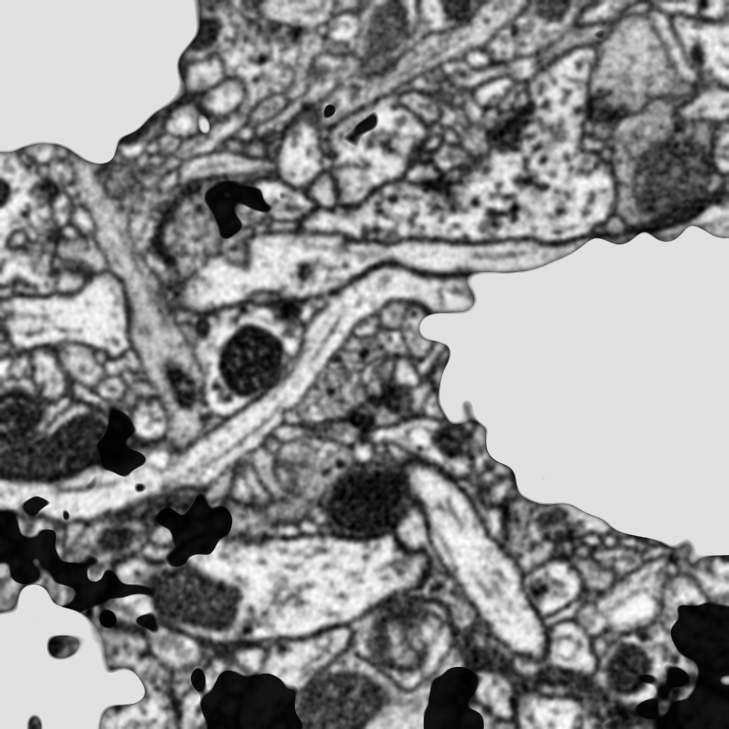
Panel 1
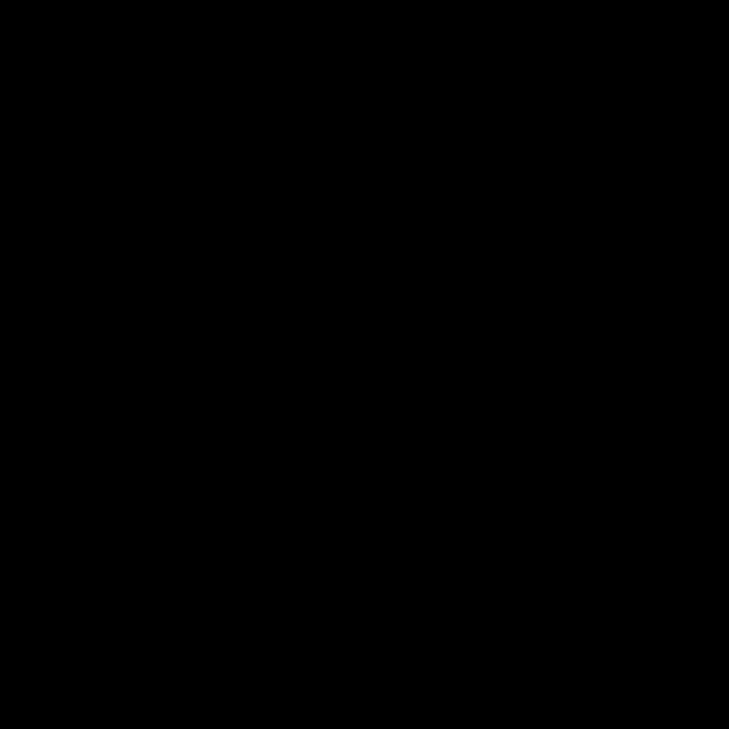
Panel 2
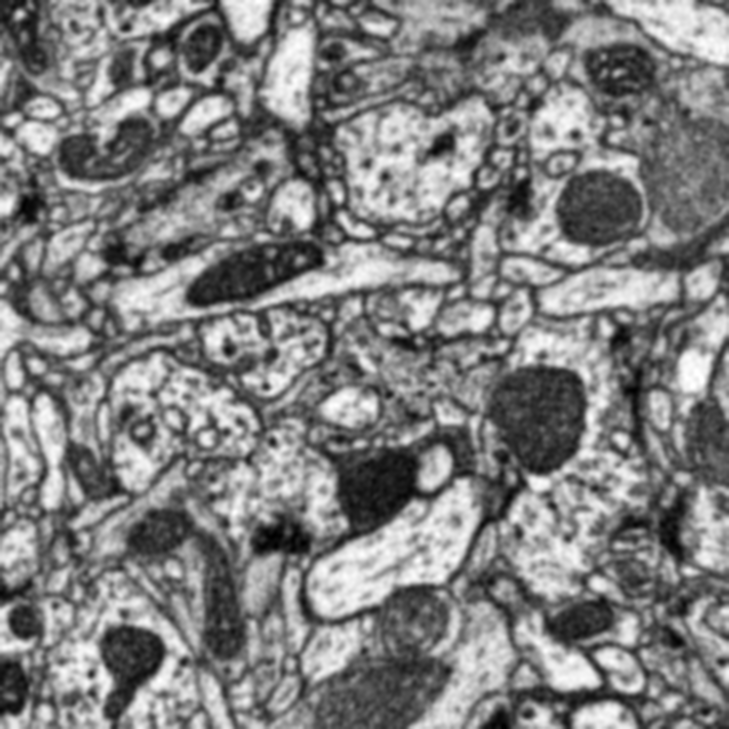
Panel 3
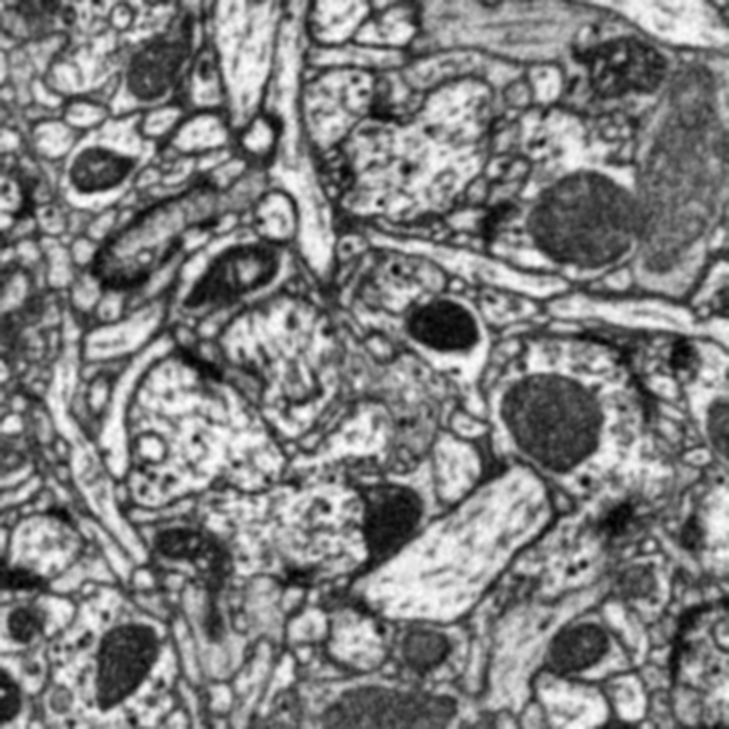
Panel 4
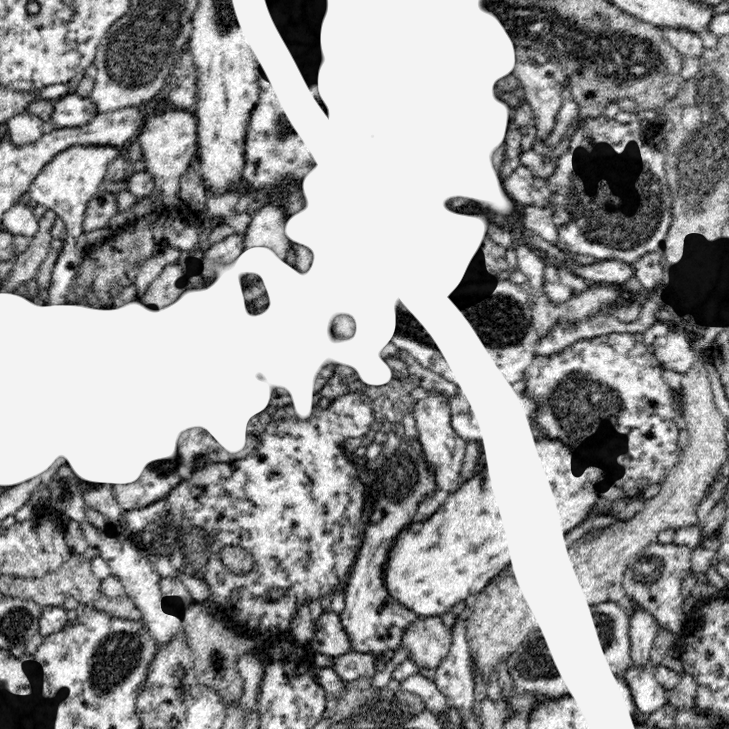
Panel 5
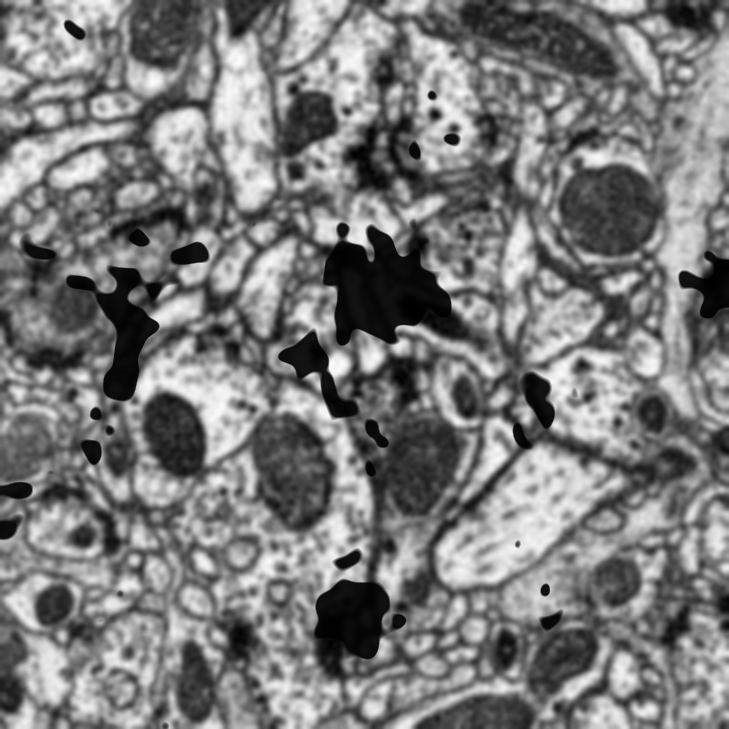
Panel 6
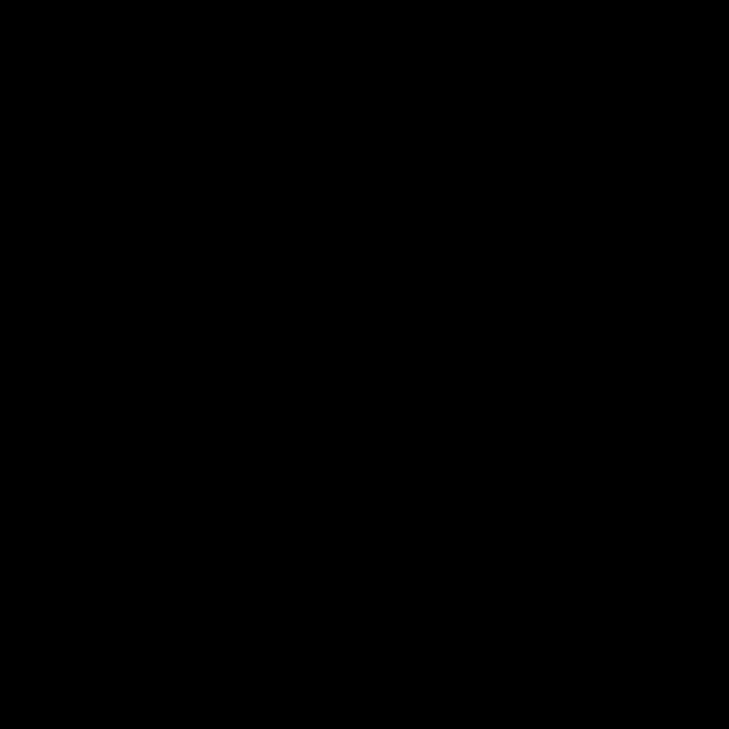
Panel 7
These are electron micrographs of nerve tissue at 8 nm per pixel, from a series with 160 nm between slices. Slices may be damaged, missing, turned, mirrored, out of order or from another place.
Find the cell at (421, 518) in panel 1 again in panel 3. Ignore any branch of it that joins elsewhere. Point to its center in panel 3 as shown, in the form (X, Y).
(437, 466)

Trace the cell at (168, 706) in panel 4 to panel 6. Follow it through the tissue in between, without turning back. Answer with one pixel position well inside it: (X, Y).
(132, 643)

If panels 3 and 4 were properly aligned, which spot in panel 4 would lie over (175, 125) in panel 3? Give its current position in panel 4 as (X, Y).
(179, 134)

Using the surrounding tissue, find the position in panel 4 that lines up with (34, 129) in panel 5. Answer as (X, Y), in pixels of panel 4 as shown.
(67, 133)

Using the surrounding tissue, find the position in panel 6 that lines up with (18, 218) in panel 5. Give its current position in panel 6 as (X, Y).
(41, 207)

